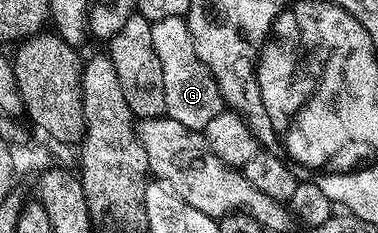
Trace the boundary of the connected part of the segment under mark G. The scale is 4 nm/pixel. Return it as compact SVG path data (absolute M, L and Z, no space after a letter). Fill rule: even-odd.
M181 16L161 18L152 23L151 29L153 50L157 50L161 74L165 78L166 115L181 122L181 126L206 130L209 122L213 122L217 114L225 111L225 101L213 74L203 65L201 58L197 56L197 50L193 48L193 38L186 19Z

